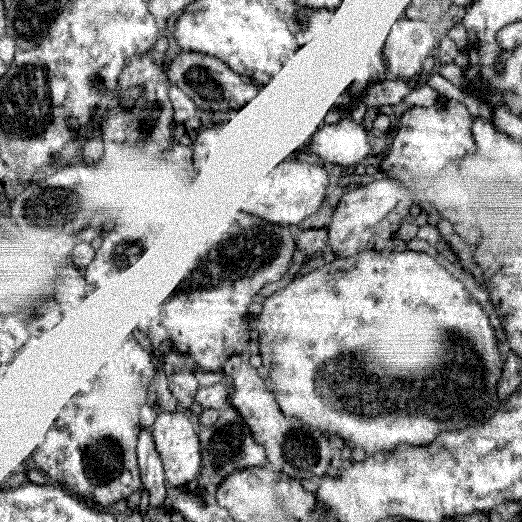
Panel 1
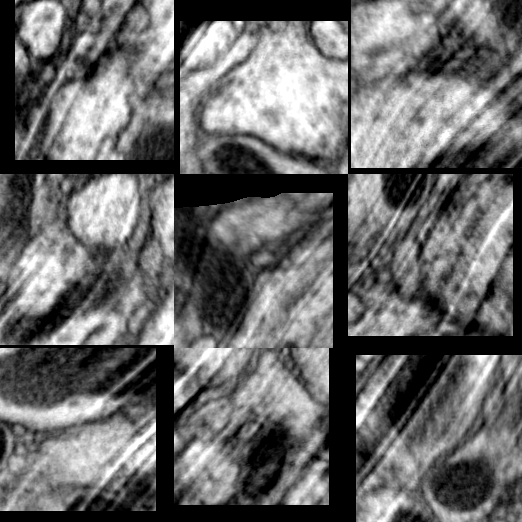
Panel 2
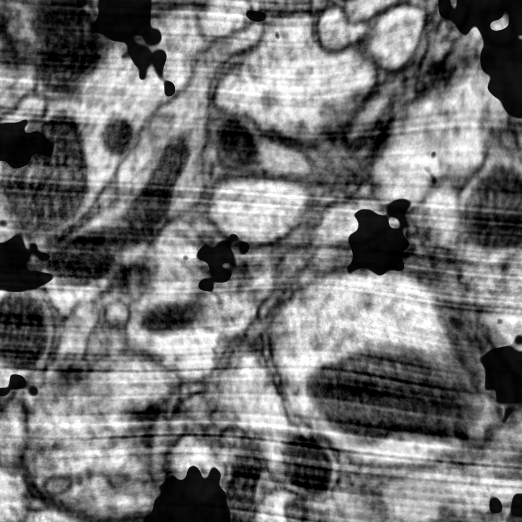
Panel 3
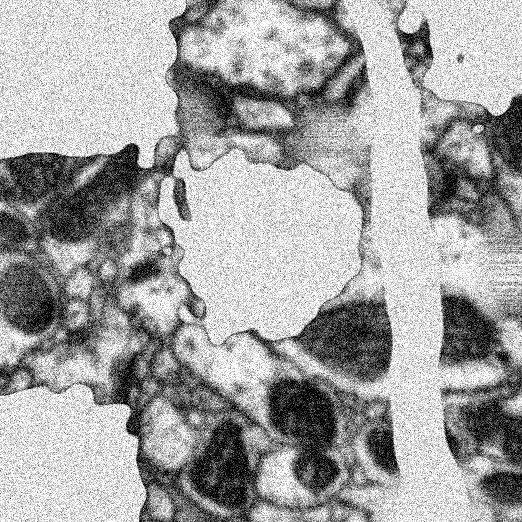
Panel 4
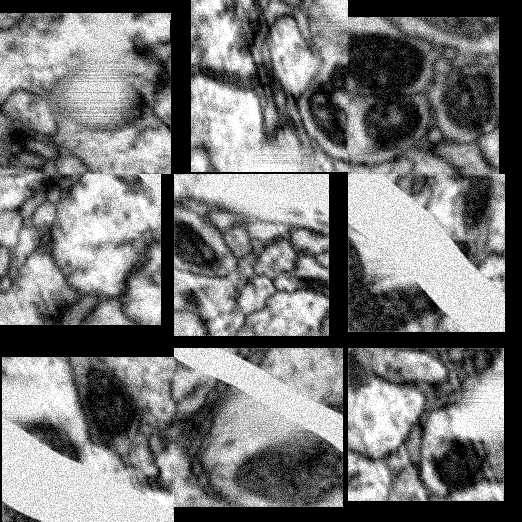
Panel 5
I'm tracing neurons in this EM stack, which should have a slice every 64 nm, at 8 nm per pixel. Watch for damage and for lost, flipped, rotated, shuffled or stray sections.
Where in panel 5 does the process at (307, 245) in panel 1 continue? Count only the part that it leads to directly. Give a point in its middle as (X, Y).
(406, 484)

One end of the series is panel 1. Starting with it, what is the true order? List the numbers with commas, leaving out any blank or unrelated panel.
1, 2, 3, 4, 5

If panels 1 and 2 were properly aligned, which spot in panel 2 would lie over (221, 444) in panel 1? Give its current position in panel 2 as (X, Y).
(265, 450)

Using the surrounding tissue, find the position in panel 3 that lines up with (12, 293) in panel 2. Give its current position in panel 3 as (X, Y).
(149, 275)

